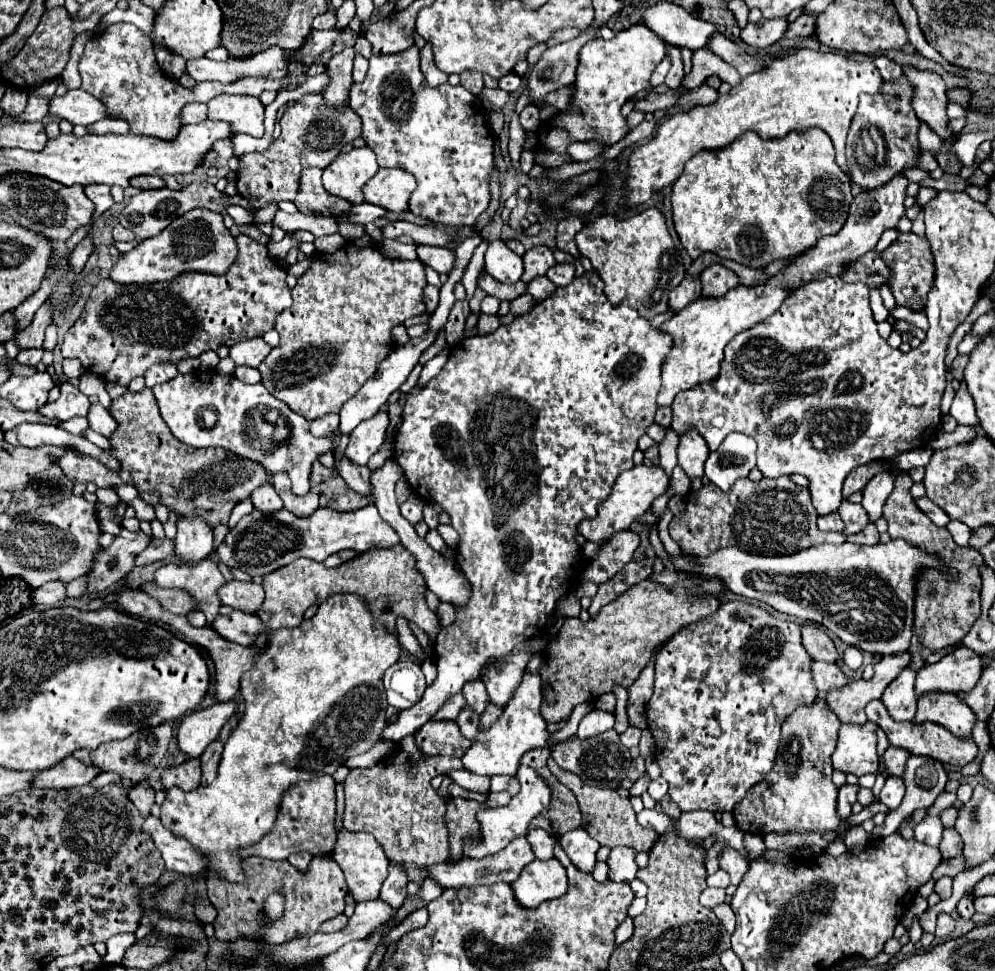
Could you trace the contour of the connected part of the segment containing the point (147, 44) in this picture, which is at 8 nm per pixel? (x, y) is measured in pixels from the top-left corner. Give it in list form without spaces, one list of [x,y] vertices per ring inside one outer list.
[[[113,23],[99,39],[89,39],[85,51],[79,59],[79,75],[81,75],[81,89],[97,97],[105,107],[111,111],[113,119],[125,119],[133,135],[149,135],[163,141],[173,141],[181,129],[179,113],[187,103],[193,101],[211,101],[217,95],[253,95],[259,97],[263,91],[283,91],[289,87],[289,79],[261,79],[261,77],[247,77],[239,79],[237,83],[197,83],[193,89],[185,89],[179,83],[171,83],[169,77],[161,71],[153,43],[145,37],[131,23]]]

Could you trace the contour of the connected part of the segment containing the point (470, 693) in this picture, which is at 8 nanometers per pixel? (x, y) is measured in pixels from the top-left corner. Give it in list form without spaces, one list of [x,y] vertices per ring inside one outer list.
[[[477,679],[477,681],[469,681],[469,683],[463,685],[461,693],[467,697],[467,703],[475,707],[477,715],[481,716],[483,709],[485,709],[485,705],[489,703],[489,699],[487,699],[487,691],[485,691],[483,683],[481,683],[479,679]]]

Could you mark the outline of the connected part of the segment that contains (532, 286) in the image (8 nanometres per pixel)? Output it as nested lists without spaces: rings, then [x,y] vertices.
[[[543,275],[539,279],[533,279],[529,285],[527,285],[527,291],[535,297],[535,301],[545,301],[557,287]]]

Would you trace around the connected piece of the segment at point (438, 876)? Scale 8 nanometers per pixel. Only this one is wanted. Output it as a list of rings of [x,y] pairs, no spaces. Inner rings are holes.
[[[525,835],[515,837],[503,851],[487,857],[487,859],[459,859],[455,863],[437,863],[437,865],[427,865],[427,879],[433,879],[437,885],[443,889],[459,889],[459,887],[475,887],[475,885],[493,885],[493,883],[513,883],[521,869],[535,861],[535,855],[531,851],[531,845]]]

